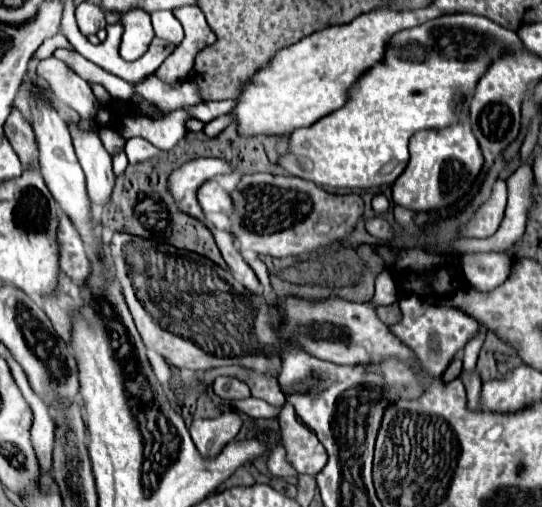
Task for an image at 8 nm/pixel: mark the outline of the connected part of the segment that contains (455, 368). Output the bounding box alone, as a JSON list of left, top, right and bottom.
[442,358,463,382]

